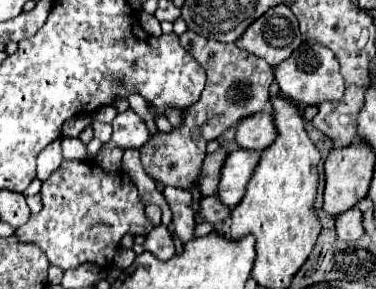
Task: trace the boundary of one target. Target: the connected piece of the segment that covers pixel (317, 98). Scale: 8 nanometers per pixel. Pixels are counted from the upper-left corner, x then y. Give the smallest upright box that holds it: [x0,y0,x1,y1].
[274,44,344,104]

